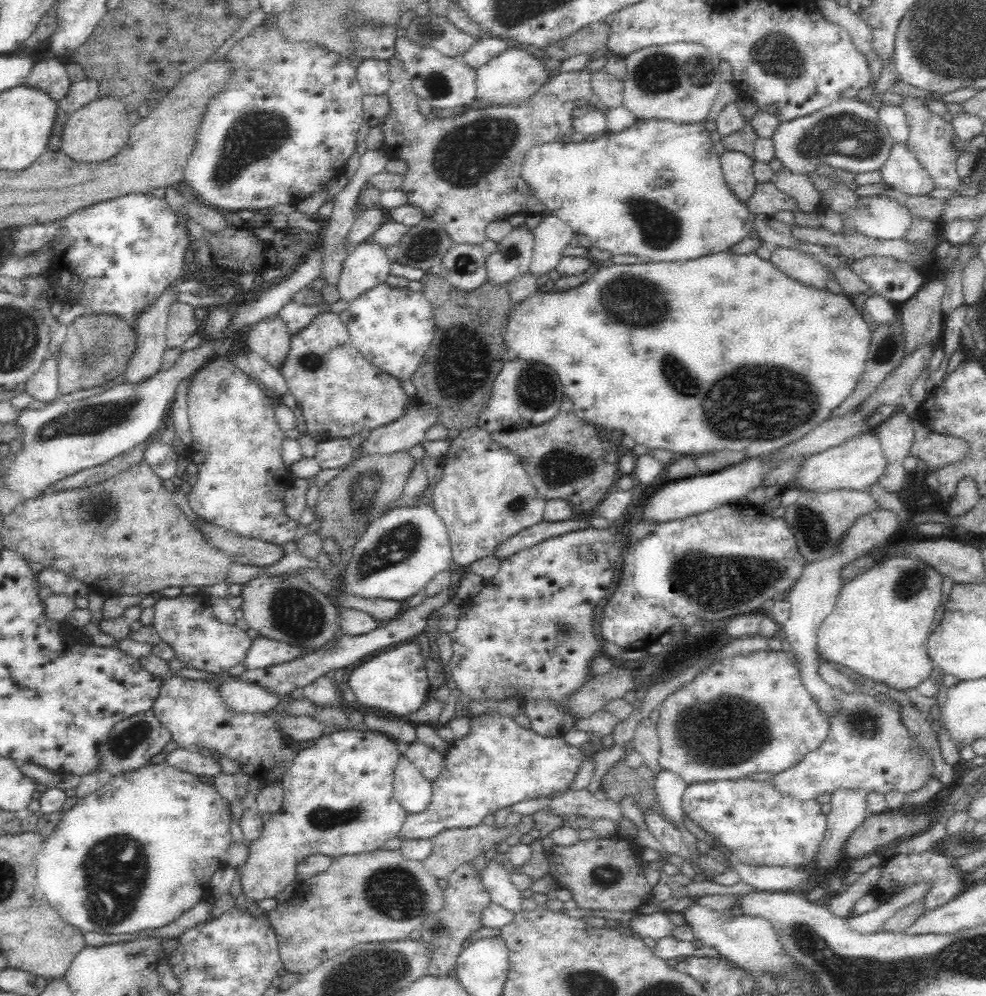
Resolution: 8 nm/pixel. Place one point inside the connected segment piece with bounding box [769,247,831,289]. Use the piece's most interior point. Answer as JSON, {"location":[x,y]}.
{"location":[796,264]}

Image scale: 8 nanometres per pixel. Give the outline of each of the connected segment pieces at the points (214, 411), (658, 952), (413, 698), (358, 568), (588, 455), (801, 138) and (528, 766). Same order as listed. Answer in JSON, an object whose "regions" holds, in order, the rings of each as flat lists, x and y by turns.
{"regions":[[[226,357,202,364,198,372,189,378,186,397,192,442,184,454,198,467,197,482,187,494,190,507,201,519,240,536,277,545,295,541,299,536,298,521,286,517,282,503,291,480,281,455,281,446,286,437,274,416,274,402,264,394,257,381,236,367,231,360,226,360]],[[673,936,658,939,657,944,653,947,653,953,657,958,669,963,673,963,680,956,719,957,718,951,714,947,704,944,701,947,694,946,690,941,678,940]],[[416,642,398,643,385,649,374,658,352,670,348,687,356,694,356,701,377,711,401,718,414,714,423,706,425,695,431,690,420,645]],[[423,495,409,503,395,504,382,516,372,520,362,536,355,542,351,559,342,567,342,579,345,589,362,599,386,599,405,602,410,596,422,592,424,587,444,571,451,572,453,563,452,547,446,525,436,514,430,498]],[[563,396,560,410,552,420,528,428,514,429,510,432,493,432,492,440,504,448,511,450,526,469,527,476,534,484,535,490,544,499,564,499,573,507,573,514,593,513,607,492,616,485,618,478,618,462,607,462,604,457,610,452,610,445,598,435,599,428,586,423,574,412,572,401]],[[858,98,842,99,808,116,780,121,770,136,774,157,784,169,808,176,818,172,822,165,842,168,854,174,879,170,888,160,895,140,890,136,888,127,879,119,877,111,877,105,869,106]],[[482,714,482,716,475,716,470,720,468,736,464,738,455,738,455,740,450,744,450,749,446,751,444,756,445,760,443,761,442,770,440,774,436,777,436,780,432,781,433,795,428,805,426,812,420,812,419,814,407,815,404,824,402,824,402,829,399,832,399,838,402,840,410,839,431,839,433,836,436,836,439,832,445,831,450,828,472,828,476,825,483,823,483,818,488,815,494,815,498,810,506,808,511,804,516,804,516,802,522,802,522,800,532,800,532,798,542,798,546,794,564,794,576,772,578,772,578,766,580,766,580,756,582,759,586,758,580,754,580,750,576,746,568,746,564,741,563,737,549,738,548,736,541,736,540,734,535,734,535,732,530,729,526,730,522,726,519,726,510,718,510,716,500,716,500,714]]]}

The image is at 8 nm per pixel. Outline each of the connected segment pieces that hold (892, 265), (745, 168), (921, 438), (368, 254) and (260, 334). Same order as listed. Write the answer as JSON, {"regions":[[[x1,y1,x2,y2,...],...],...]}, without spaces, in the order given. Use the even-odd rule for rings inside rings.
{"regions":[[[866,256,856,259,850,268,876,295,889,301,904,302,924,284,924,276,920,272,893,257]],[[726,150,720,157,723,177,730,191,738,200,746,202,753,196,756,180,752,175,752,164,755,160,751,154]],[[913,421,915,439,909,454,918,456,930,468,942,468,961,461,967,455,967,442,958,436,943,435]],[[367,241,354,247,344,260,339,282,335,285,338,300,351,303,362,292,386,281,391,261,378,244]],[[277,314,272,315,256,322,246,332,248,349,278,369,290,347,291,335,284,321]]]}

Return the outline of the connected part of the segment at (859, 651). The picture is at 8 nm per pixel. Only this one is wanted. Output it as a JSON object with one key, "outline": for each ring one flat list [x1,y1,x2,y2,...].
{"outline":[[898,555,856,575,840,589,832,613,820,625,817,634,817,651,824,661,843,664,854,672,884,683,890,688,904,691,917,687,930,677,933,660,927,651,930,626,934,624,940,606,943,577,929,564,910,555]]}

